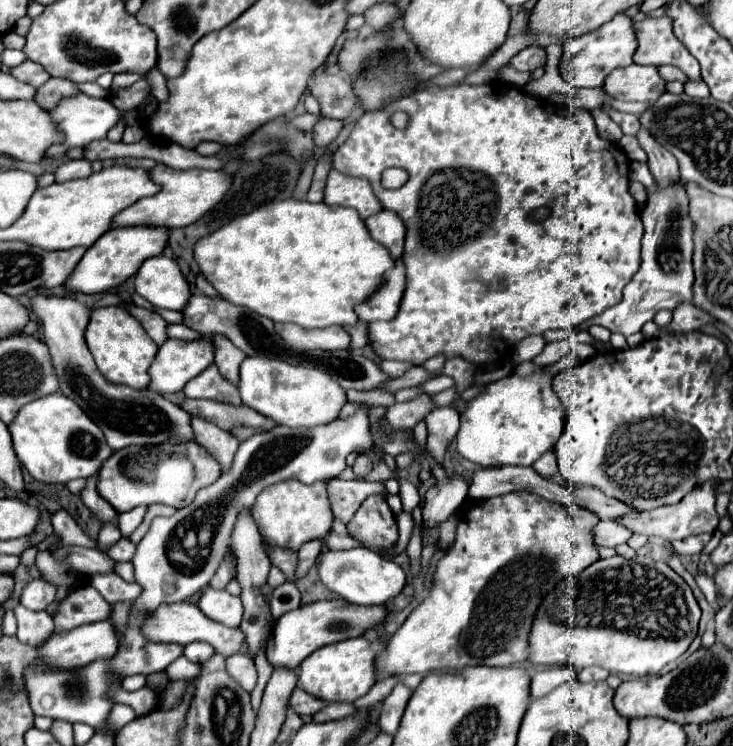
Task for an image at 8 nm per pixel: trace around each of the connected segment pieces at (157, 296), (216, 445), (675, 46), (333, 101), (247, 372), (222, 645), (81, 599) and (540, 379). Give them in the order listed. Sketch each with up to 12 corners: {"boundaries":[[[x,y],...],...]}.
{"boundaries":[[[164,255],[146,259],[134,287],[148,303],[182,311],[190,285]],[[192,415],[196,443],[218,459],[232,465],[238,441],[224,429]],[[666,15],[636,23],[634,61],[676,65],[700,79],[696,59]],[[340,75],[310,77],[308,89],[324,117],[344,119],[358,107]],[[246,357],[244,405],[288,427],[330,423],[344,389],[316,367]],[[194,603],[160,607],[144,625],[156,643],[210,643],[234,655],[238,627],[208,619]],[[82,587],[60,603],[58,633],[110,619],[94,587]],[[548,373],[490,383],[456,451],[482,467],[550,451],[564,407]]]}

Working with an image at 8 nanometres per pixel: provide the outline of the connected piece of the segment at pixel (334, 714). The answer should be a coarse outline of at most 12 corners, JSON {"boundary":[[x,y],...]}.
{"boundary":[[328,703],[312,715],[312,721],[326,723],[354,713],[350,703]]}

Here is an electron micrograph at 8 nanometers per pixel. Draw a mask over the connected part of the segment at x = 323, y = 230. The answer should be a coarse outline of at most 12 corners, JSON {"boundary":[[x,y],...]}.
{"boundary":[[286,199],[196,243],[230,303],[354,325],[394,265],[354,209]]}

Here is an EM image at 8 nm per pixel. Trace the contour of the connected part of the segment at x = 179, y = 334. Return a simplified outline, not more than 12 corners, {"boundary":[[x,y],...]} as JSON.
{"boundary":[[168,325],[168,337],[190,341],[200,335],[186,325]]}

